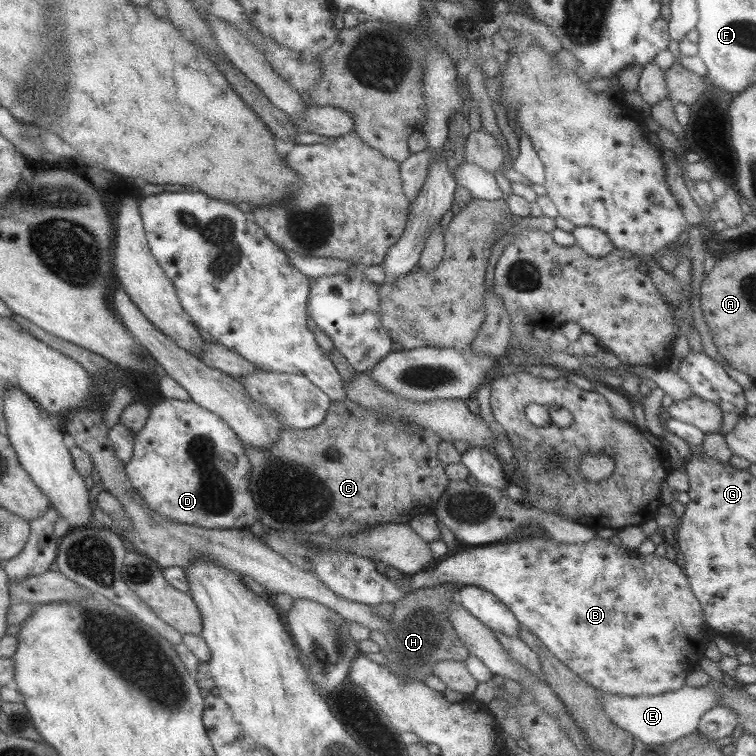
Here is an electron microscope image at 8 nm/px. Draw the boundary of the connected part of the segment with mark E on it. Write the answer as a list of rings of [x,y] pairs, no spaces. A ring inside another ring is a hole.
[[[683,684],[673,692],[658,695],[621,696],[605,693],[599,689],[599,702],[605,714],[615,726],[626,730],[633,738],[645,745],[672,743],[676,738],[692,733],[698,727],[700,716],[719,704],[719,690],[709,686],[691,687]]]

